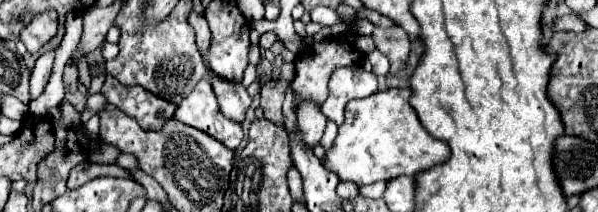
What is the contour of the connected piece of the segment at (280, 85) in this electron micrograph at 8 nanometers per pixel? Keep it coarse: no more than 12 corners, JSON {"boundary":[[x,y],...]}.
{"boundary":[[291,66],[279,80],[261,84],[265,118],[283,124],[281,104],[293,80]]}

